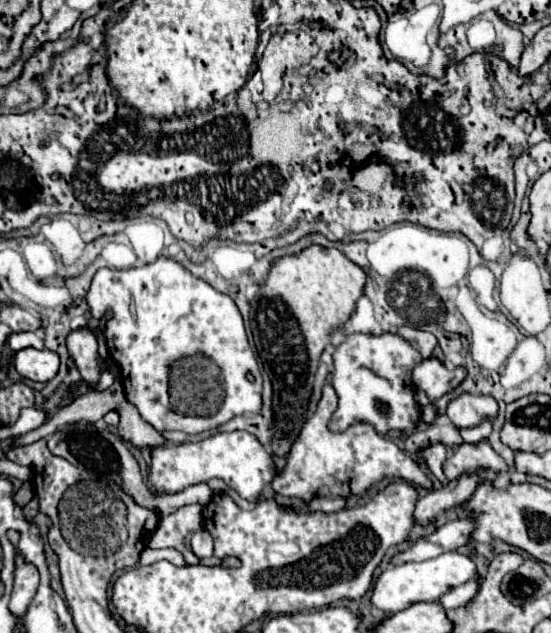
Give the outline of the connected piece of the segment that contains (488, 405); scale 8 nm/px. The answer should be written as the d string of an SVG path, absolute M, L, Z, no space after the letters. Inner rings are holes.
M461 394L447 406L447 416L455 428L475 428L485 420L495 420L497 402L491 396Z

